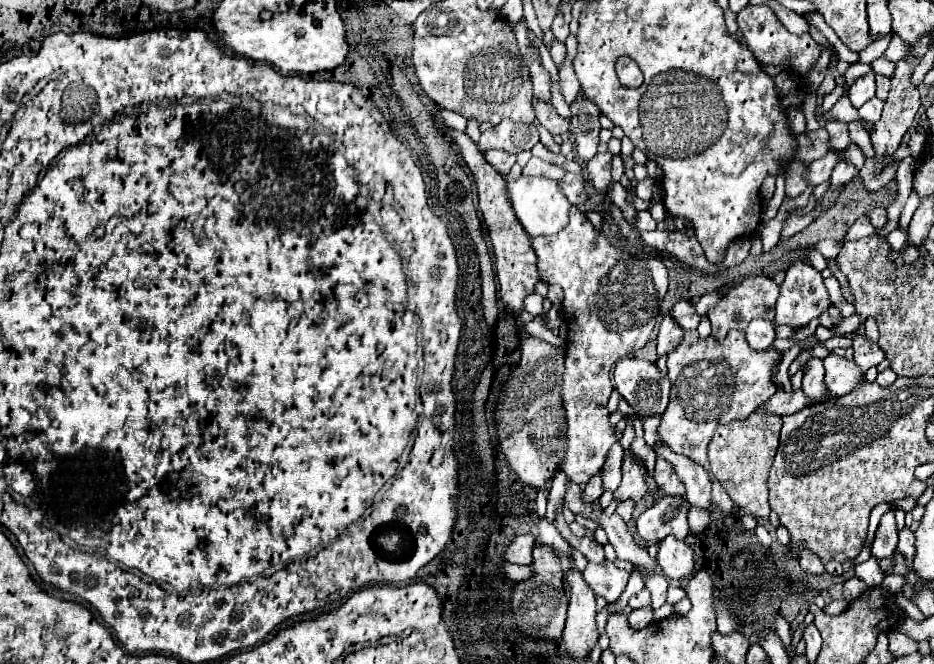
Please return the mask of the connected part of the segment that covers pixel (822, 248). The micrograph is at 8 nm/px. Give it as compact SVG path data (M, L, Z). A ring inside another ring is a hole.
M825 239L814 246L826 259L836 259L845 240Z

